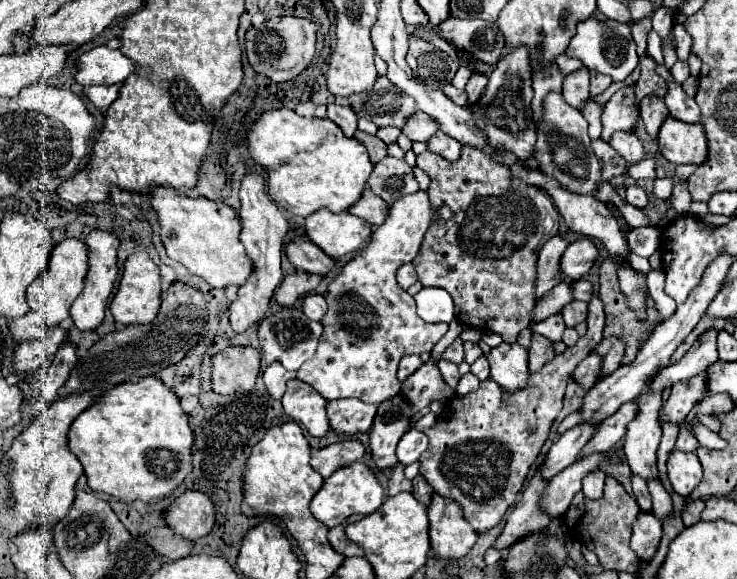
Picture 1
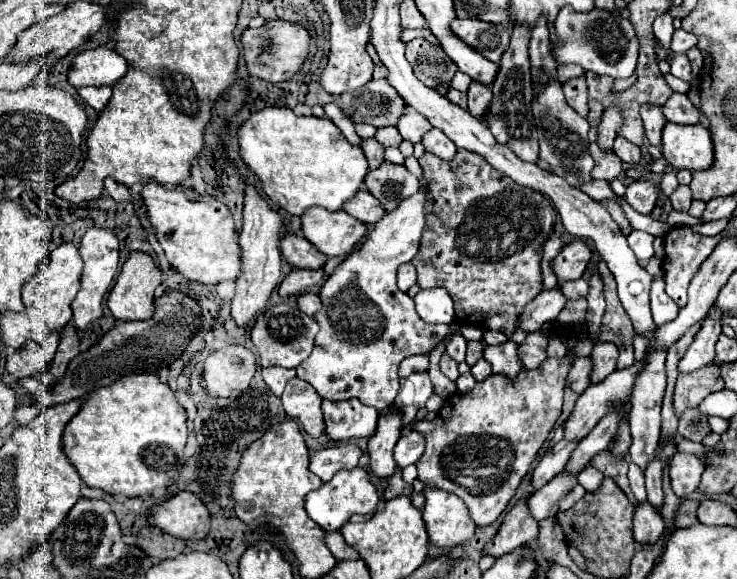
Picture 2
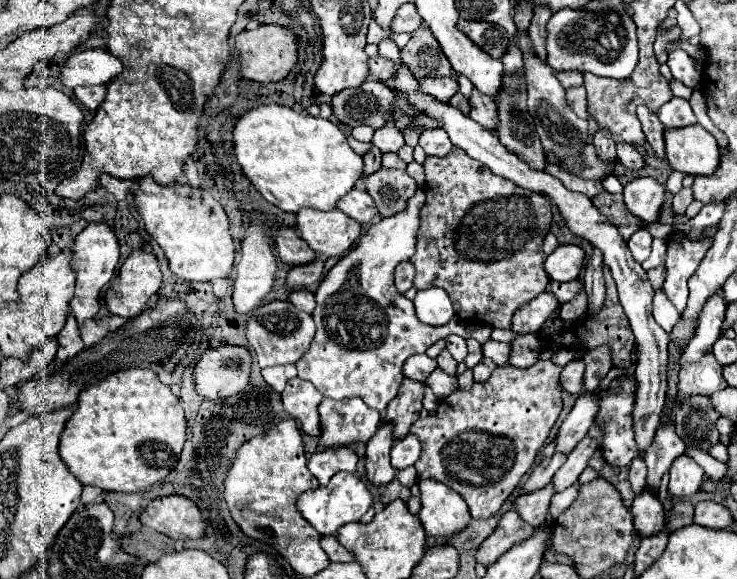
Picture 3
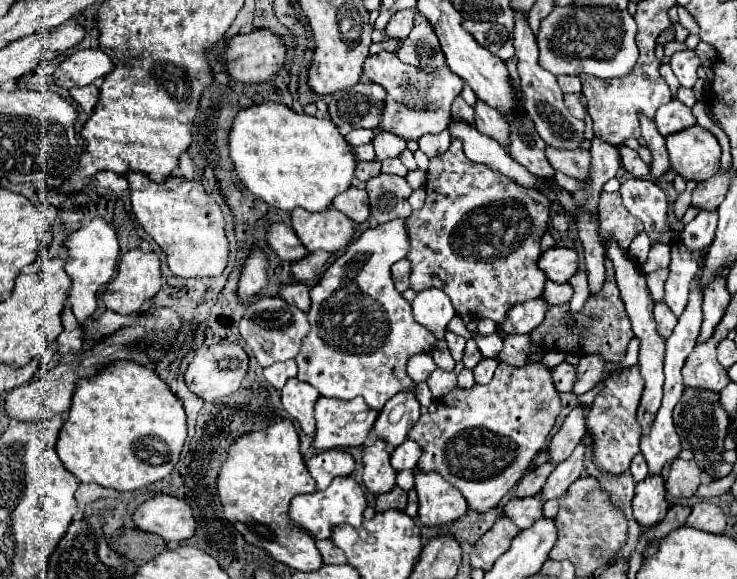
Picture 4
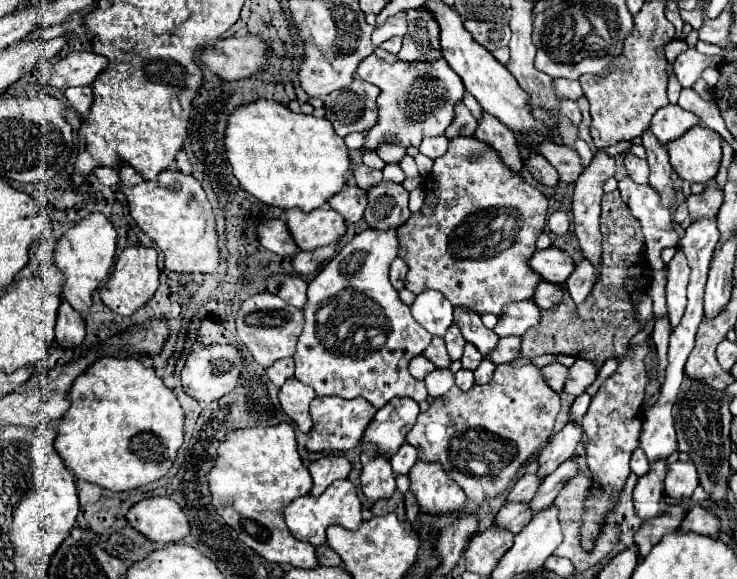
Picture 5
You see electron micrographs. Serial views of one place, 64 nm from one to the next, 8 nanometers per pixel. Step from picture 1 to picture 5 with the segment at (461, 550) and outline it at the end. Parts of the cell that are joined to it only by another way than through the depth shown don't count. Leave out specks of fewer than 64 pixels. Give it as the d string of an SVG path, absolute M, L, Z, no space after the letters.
M418 460L408 472L410 492L428 514L458 512L464 506L464 490L436 462Z

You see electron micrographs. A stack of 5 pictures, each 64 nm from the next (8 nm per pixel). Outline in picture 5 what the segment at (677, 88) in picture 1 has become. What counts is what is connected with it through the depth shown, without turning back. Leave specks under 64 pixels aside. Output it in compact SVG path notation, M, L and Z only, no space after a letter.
M678 104L664 106L652 116L650 130L658 138L662 146L666 146L670 140L680 138L684 132L688 132L692 126L696 126L700 118L688 110L682 110Z

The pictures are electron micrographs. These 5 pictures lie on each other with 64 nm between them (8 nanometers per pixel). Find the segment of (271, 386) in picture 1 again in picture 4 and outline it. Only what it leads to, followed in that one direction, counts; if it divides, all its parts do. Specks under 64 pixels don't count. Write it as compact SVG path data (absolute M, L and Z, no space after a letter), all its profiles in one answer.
M286 360L286 362L280 362L280 364L272 364L272 366L264 368L264 376L276 390L282 390L286 380L296 376L296 362Z

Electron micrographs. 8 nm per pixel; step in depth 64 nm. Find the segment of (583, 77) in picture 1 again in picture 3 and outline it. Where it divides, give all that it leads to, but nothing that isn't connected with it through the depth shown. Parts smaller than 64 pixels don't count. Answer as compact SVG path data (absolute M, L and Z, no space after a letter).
M584 86L566 90L566 100L568 100L568 106L576 112L576 116L580 116L584 120L588 118L588 110L586 110L586 90L584 90Z

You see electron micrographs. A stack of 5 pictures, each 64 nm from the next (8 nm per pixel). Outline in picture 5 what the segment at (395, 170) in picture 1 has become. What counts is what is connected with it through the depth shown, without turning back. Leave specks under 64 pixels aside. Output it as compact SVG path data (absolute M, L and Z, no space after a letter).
M380 182L368 190L368 206L364 210L364 220L374 230L400 228L410 216L408 192L402 184Z

